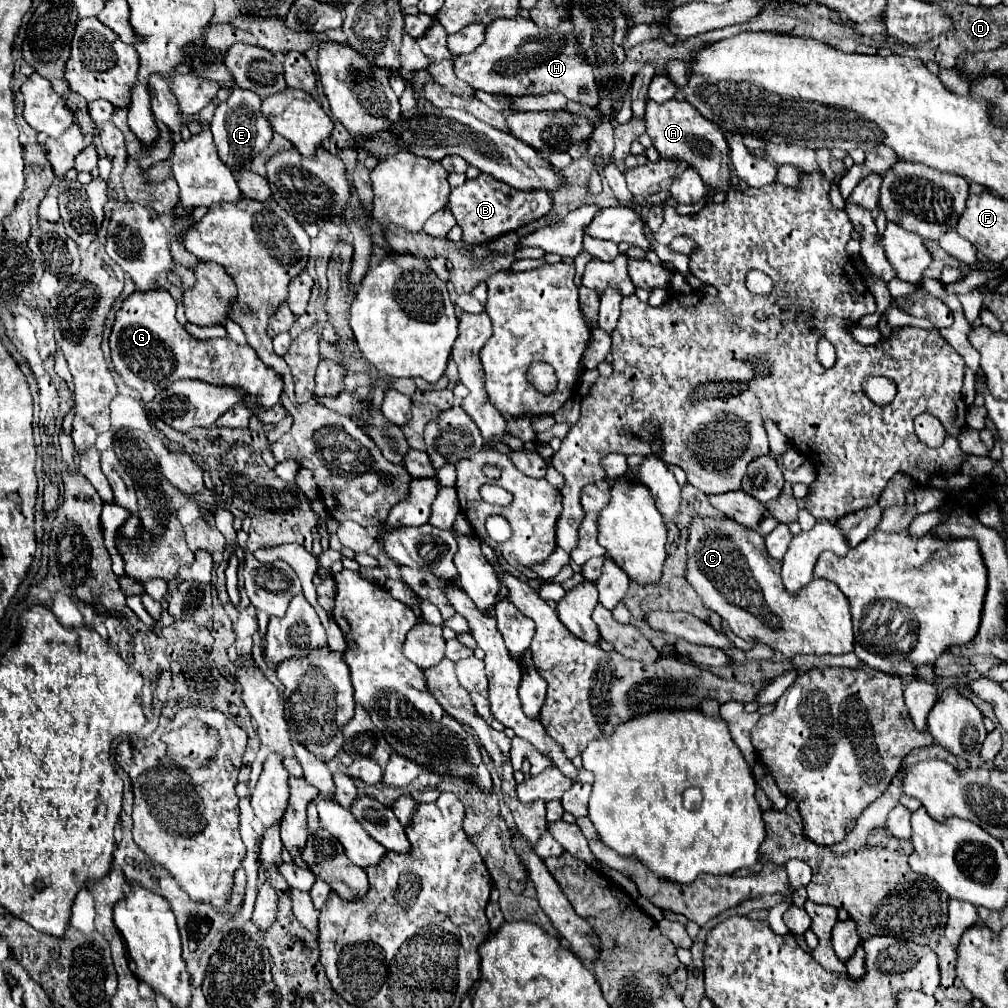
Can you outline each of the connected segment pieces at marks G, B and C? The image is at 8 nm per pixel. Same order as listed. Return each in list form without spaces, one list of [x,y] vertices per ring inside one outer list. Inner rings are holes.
[[[167,290],[151,292],[133,292],[121,304],[115,314],[115,322],[109,334],[109,348],[115,372],[123,382],[141,392],[143,398],[153,398],[159,390],[159,366],[161,360],[167,366],[173,366],[169,382],[183,378],[203,380],[215,386],[229,386],[245,392],[247,404],[257,404],[261,408],[271,408],[279,402],[283,382],[281,378],[263,362],[249,346],[239,346],[231,338],[213,338],[213,340],[195,340],[187,330],[175,320],[175,300]]]
[[[479,174],[475,180],[467,180],[463,186],[451,190],[449,210],[453,212],[457,224],[463,230],[463,242],[481,244],[481,242],[497,238],[503,232],[515,230],[523,224],[529,224],[529,222],[549,214],[551,196],[543,194],[543,192],[523,194],[521,190],[507,186],[505,182],[499,182],[487,174]]]
[[[697,516],[689,526],[687,552],[687,582],[691,582],[703,604],[717,612],[739,638],[767,644],[787,660],[797,654],[835,656],[853,652],[851,606],[841,590],[833,582],[813,578],[799,594],[787,594],[779,578],[781,562],[771,560],[763,538],[755,530],[747,530],[735,520]]]

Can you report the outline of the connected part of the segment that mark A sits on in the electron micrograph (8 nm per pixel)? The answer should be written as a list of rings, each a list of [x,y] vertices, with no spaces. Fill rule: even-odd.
[[[671,100],[665,104],[655,104],[647,102],[647,112],[645,112],[645,124],[647,124],[647,134],[653,140],[653,146],[665,160],[679,160],[685,162],[689,168],[697,170],[699,176],[703,178],[705,186],[709,190],[721,190],[729,192],[731,188],[731,158],[729,158],[729,146],[713,122],[703,118],[689,102],[683,100]]]

